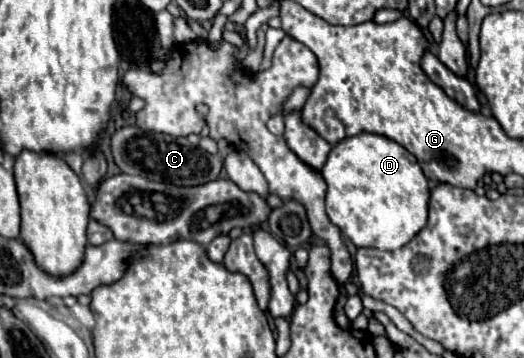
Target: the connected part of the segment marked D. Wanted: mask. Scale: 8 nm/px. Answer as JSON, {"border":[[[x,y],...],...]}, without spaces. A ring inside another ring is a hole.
{"border":[[[375,133],[347,137],[331,149],[321,175],[327,183],[327,215],[355,247],[393,251],[409,243],[427,223],[427,177],[417,159],[393,139]]]}

